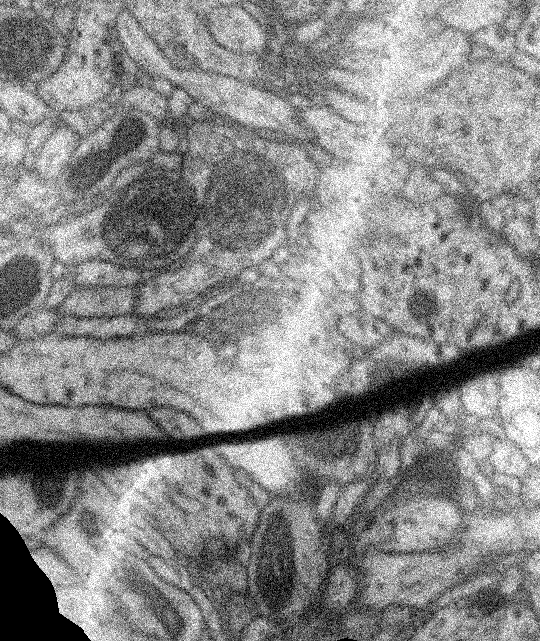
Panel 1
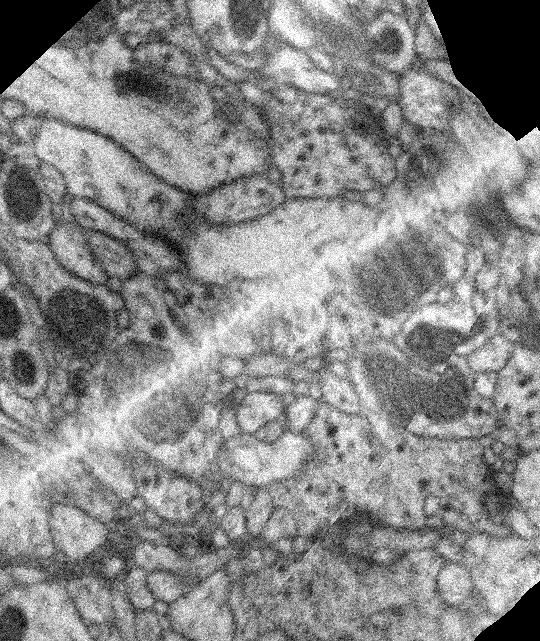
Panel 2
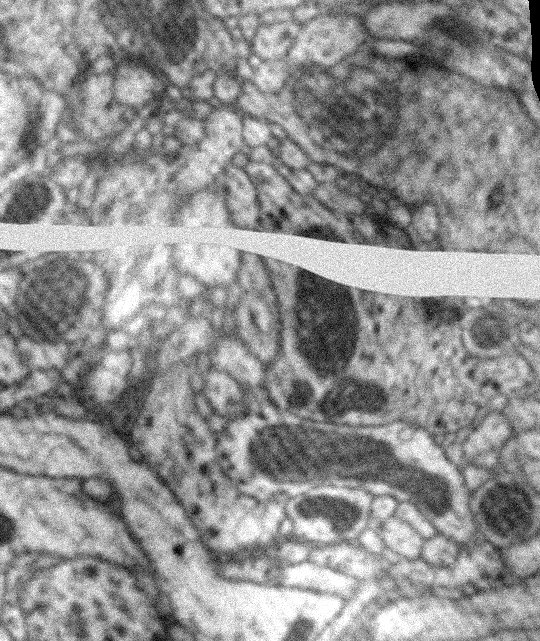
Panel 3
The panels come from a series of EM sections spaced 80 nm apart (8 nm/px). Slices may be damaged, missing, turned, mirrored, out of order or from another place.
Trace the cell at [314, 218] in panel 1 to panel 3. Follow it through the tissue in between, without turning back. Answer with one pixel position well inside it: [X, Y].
[198, 218]

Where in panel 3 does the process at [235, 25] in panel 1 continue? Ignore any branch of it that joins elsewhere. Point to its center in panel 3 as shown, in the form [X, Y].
[133, 86]

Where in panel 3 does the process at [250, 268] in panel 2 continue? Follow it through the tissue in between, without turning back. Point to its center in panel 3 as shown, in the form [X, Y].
[278, 628]

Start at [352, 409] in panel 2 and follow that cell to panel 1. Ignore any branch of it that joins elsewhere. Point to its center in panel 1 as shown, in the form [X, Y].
[361, 330]

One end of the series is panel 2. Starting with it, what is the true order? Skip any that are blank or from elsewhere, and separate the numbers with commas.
2, 1, 3

